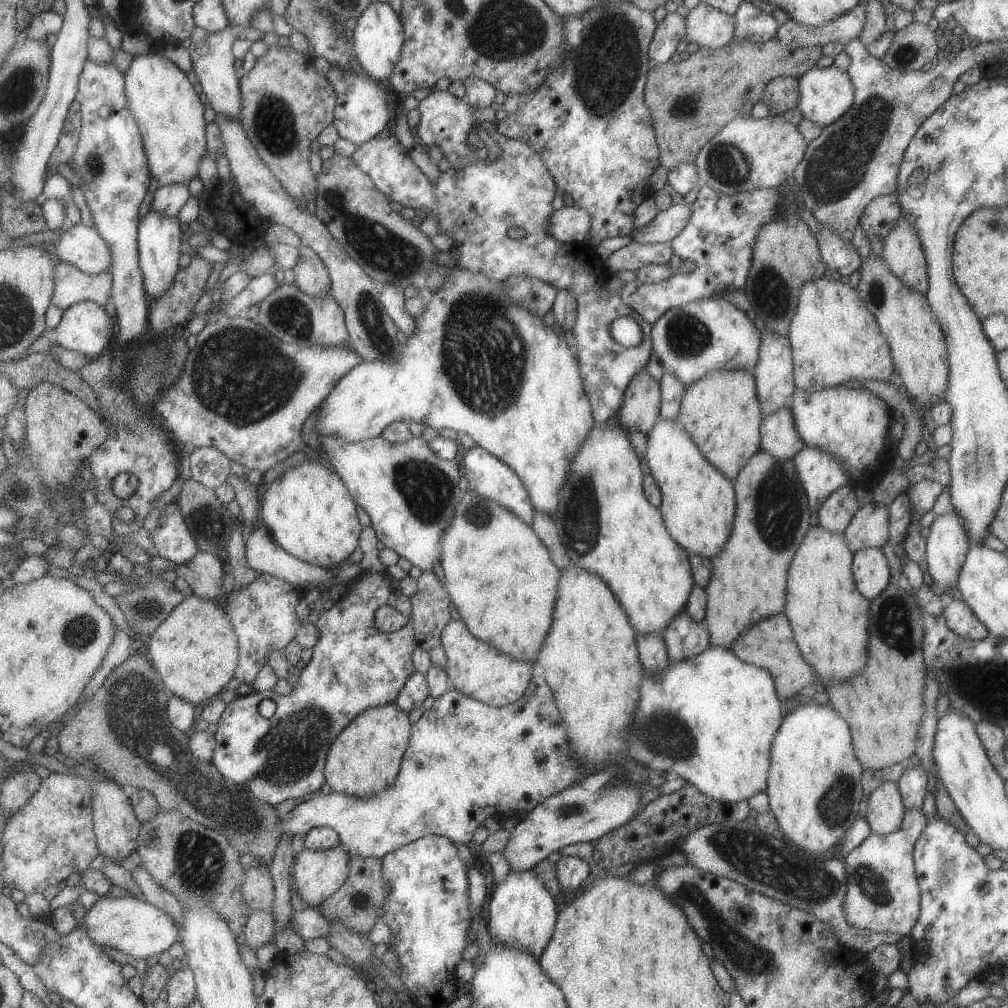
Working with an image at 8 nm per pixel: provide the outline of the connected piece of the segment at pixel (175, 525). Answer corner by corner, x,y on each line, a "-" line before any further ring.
177,504
166,505
164,514
160,516
158,528
154,528
149,533
154,542
155,552
176,565
189,565
192,558
198,554
198,545
190,534

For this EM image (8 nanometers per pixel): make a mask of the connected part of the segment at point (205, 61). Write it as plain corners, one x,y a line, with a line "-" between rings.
228,25
224,30
210,34
207,30
194,27
190,40
189,52
193,62
193,70
198,76
198,80
203,88
203,99
208,100
211,108
217,114
224,114
226,118
240,121
240,111
242,110
242,98
239,84
239,71
234,67
234,54
232,44
239,38
246,40
262,40
264,32
250,28
240,28
240,26

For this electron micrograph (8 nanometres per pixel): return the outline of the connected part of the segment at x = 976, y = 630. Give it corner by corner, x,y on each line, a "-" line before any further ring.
953,599
943,610
948,626
962,638
982,640
989,630
979,621
966,601

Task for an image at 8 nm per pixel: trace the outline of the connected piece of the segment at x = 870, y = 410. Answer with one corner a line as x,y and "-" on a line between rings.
836,385
820,392
796,392
790,398
794,426
806,446
820,448
832,454
846,468
848,476
860,480
864,472
880,468
880,455
890,447
888,430
892,408
885,400
866,387
848,388

